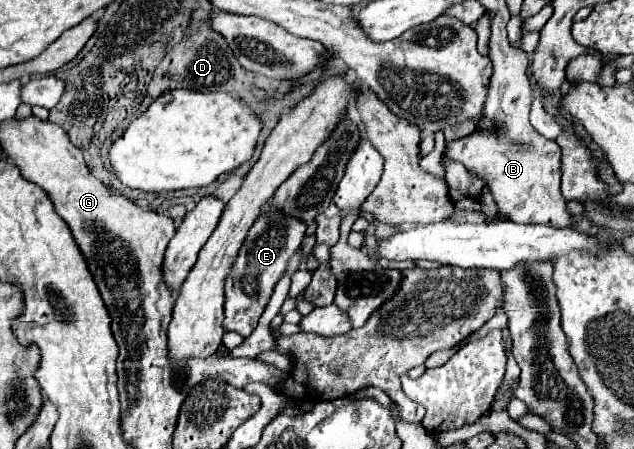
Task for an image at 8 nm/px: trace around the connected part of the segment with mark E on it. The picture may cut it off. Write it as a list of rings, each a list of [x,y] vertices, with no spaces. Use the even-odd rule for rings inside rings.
[[[267,200],[261,206],[261,214],[251,226],[247,240],[243,242],[237,260],[225,278],[225,320],[223,320],[225,330],[233,330],[243,338],[247,338],[255,330],[273,294],[275,284],[287,272],[289,258],[301,246],[305,230],[307,224],[303,220],[279,212],[273,206],[273,200]]]

